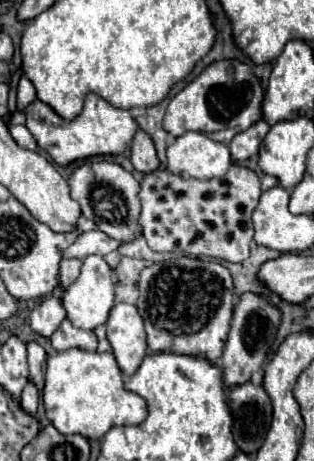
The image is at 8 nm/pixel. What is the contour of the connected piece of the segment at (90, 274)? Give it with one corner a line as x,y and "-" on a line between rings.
90,255
84,259
80,277
66,289
66,293
62,297
64,309
74,327
92,331
108,319
108,313
114,305
114,289
116,289
116,283
112,281
112,273
114,273
114,269
104,261
104,257

